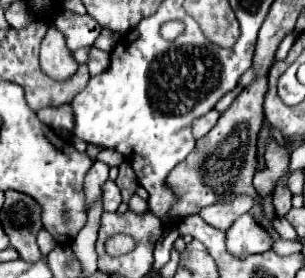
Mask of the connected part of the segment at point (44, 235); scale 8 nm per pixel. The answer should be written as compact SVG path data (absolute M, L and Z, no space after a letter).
M40 230L36 238L38 238L38 246L40 246L40 250L42 250L42 254L44 254L44 256L46 256L54 246L56 246L54 238L52 238L48 232L44 232L44 230Z

